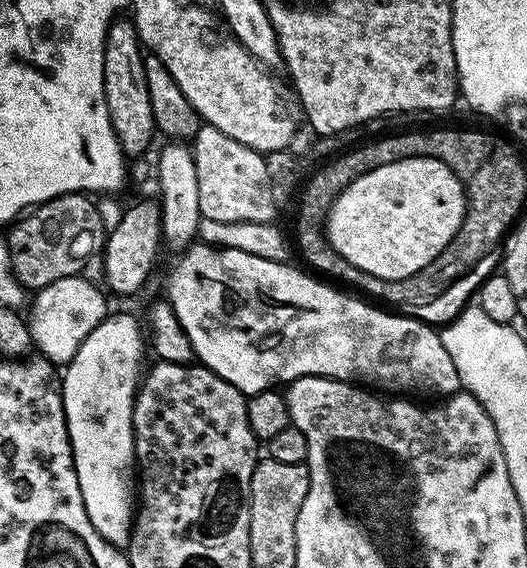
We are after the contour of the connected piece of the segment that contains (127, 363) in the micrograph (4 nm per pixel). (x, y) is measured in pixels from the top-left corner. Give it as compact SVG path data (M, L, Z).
M113 311L101 324L94 326L94 330L90 330L86 342L78 346L78 354L74 354L74 358L63 369L64 376L62 372L68 441L72 447L78 486L82 490L82 502L94 530L98 530L103 540L121 550L127 549L128 539L132 537L132 521L138 507L138 468L136 442L132 434L132 406L136 402L138 385L142 380L140 363L144 360L144 348L146 352L146 336L141 321L139 324L128 312Z

